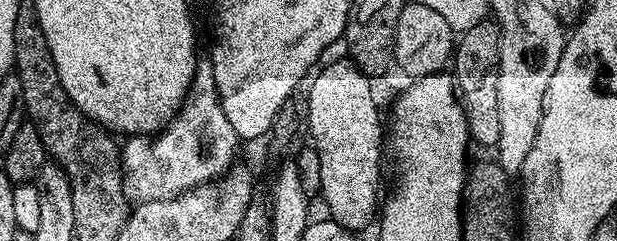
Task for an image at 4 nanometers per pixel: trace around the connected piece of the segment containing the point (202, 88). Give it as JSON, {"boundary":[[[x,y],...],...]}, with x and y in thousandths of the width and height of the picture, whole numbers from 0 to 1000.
{"boundary":[[[339,266],[323,270],[300,423],[261,552],[245,573],[211,564],[203,589],[194,622],[194,668],[207,710],[201,772],[224,830],[293,805],[313,772],[352,743],[361,710],[381,685],[379,635],[386,622],[389,577],[376,515],[370,515],[370,481],[363,481],[347,344],[347,286]]]}

